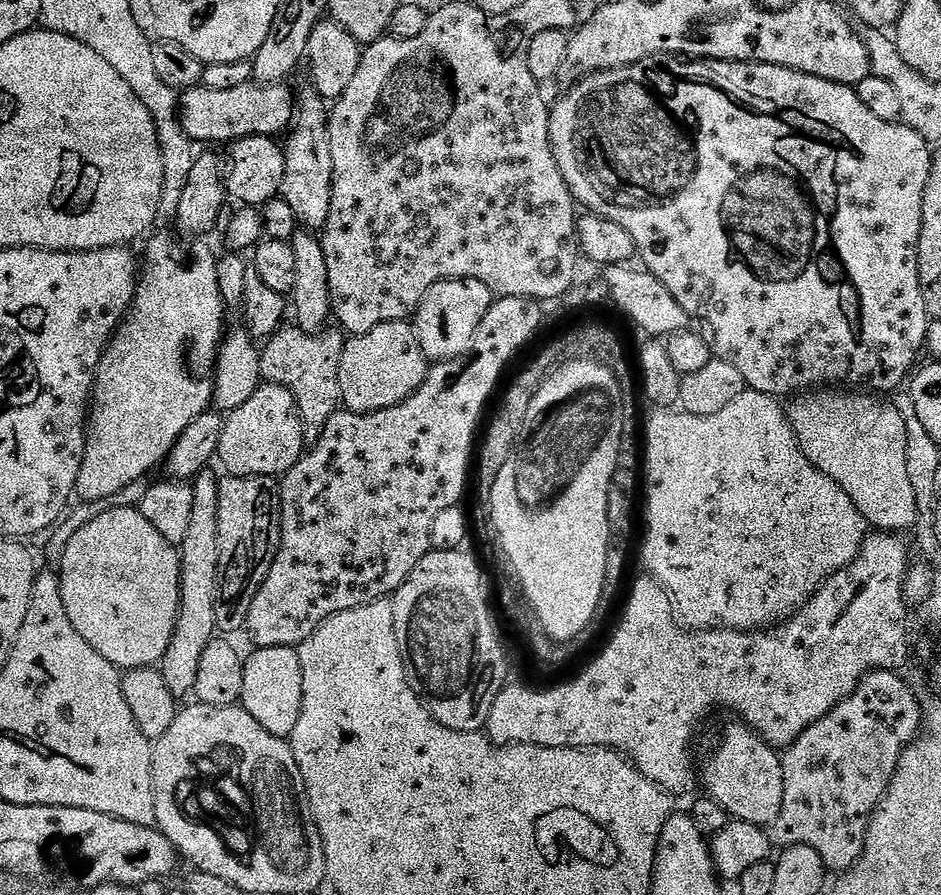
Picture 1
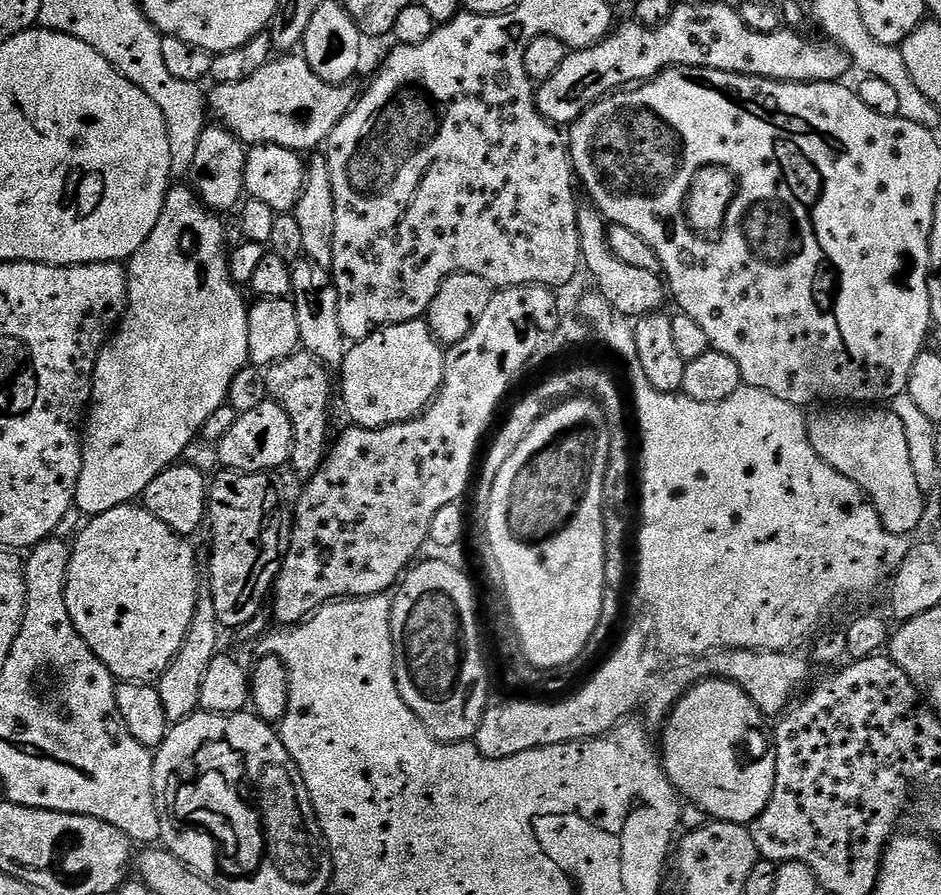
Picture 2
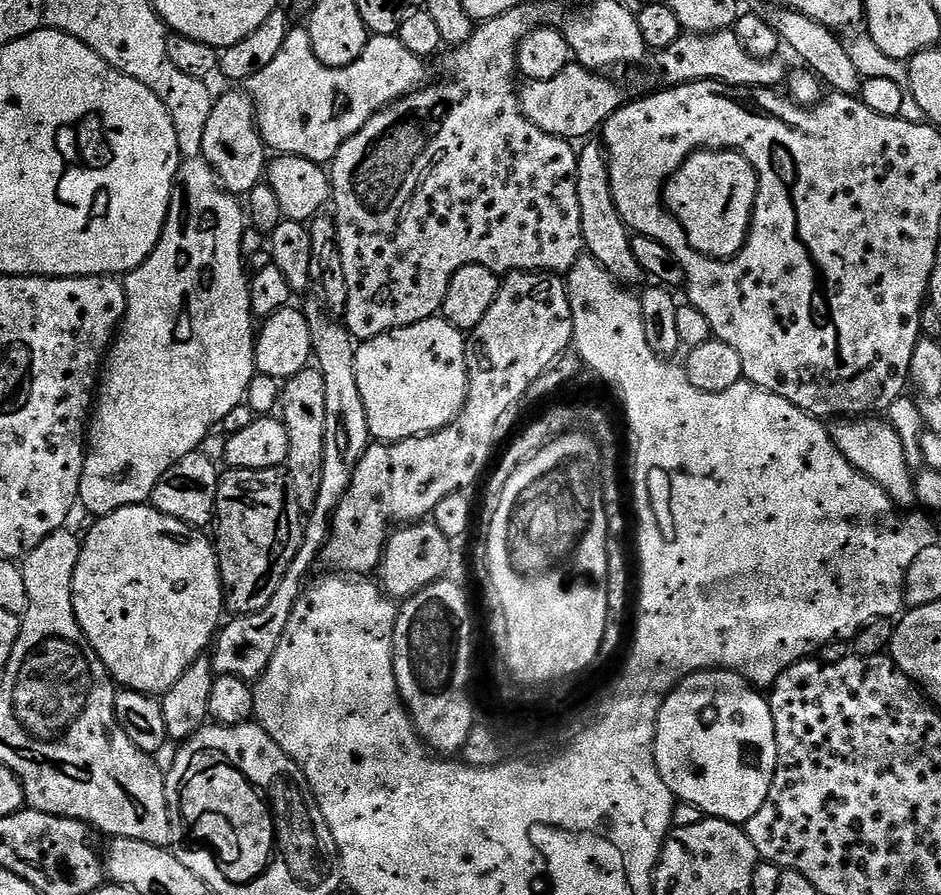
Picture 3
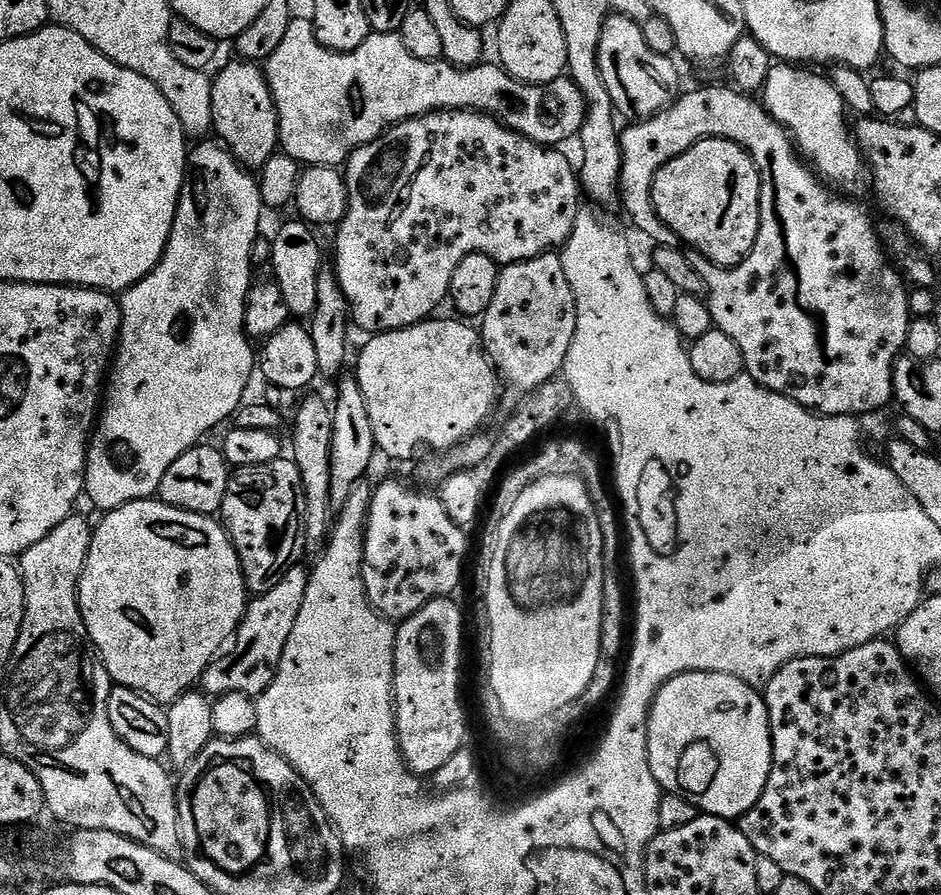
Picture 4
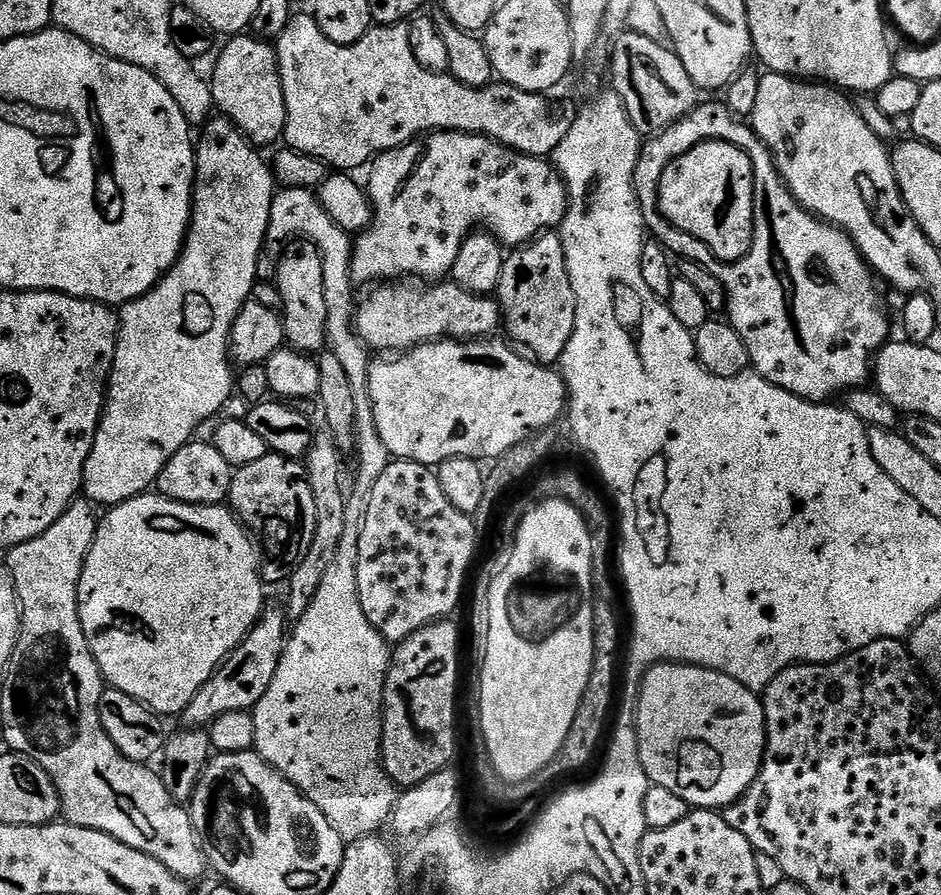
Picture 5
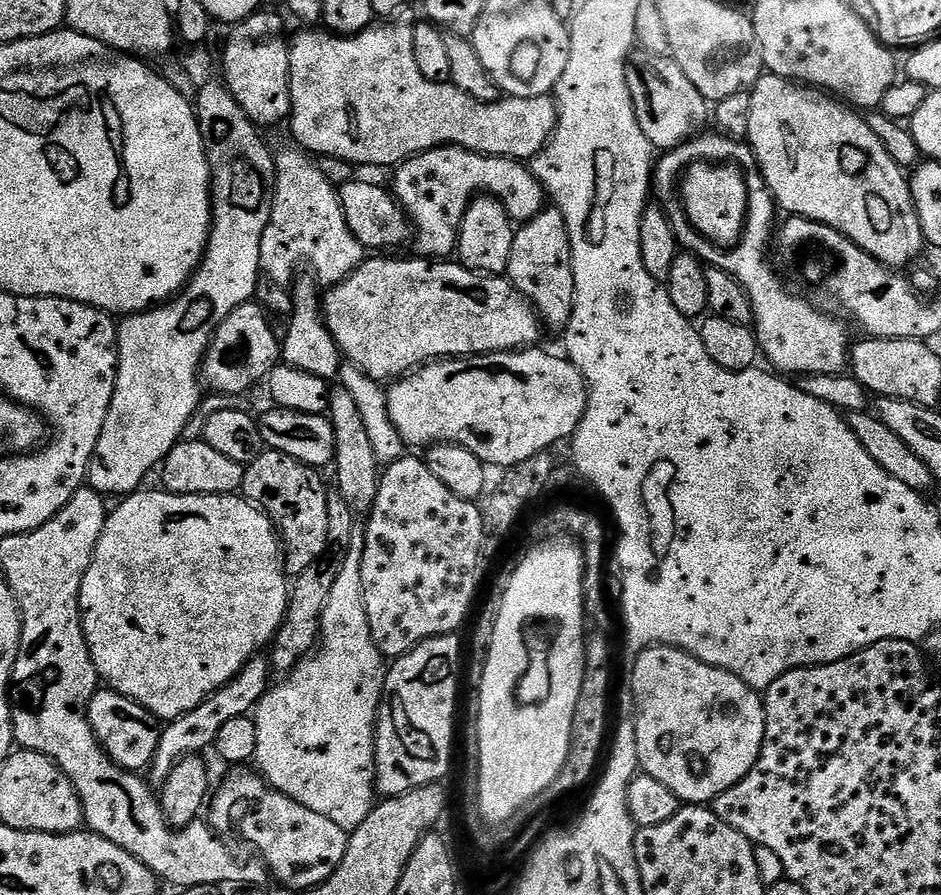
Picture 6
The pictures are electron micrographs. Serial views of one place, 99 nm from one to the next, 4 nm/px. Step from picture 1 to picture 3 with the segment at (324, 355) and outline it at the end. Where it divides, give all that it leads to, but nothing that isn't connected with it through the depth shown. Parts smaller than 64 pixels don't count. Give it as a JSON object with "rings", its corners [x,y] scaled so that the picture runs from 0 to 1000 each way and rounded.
{"rings":[[[335,409],[323,411],[300,429],[300,468],[304,476],[304,485],[308,485],[308,503],[304,526],[310,537],[310,551],[319,563],[320,573],[330,574],[338,561],[338,547],[342,547],[342,512],[346,503],[346,427],[340,412]]]}

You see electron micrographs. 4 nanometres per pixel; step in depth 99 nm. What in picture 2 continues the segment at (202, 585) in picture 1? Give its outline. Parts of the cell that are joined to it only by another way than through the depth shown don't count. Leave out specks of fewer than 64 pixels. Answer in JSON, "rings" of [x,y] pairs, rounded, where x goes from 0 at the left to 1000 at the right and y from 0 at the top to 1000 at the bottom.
{"rings":[[[214,665],[213,672],[208,674],[206,691],[202,695],[202,704],[198,708],[189,731],[183,736],[177,749],[168,758],[172,793],[176,793],[180,810],[193,807],[213,794],[215,761],[219,759],[219,747],[223,744],[223,740],[227,740],[227,735],[235,727],[234,709],[236,709],[236,703],[232,695],[232,682],[227,682],[224,665]]]}

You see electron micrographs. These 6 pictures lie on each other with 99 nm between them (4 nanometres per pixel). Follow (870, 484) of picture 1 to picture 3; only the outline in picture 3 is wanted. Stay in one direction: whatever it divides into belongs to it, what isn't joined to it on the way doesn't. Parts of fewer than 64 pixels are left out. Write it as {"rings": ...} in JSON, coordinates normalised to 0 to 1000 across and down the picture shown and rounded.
{"rings":[[[897,467],[885,473],[882,482],[891,503],[913,527],[920,530],[948,558],[949,564],[973,563],[971,527],[963,516],[959,491],[953,480],[939,467]]]}

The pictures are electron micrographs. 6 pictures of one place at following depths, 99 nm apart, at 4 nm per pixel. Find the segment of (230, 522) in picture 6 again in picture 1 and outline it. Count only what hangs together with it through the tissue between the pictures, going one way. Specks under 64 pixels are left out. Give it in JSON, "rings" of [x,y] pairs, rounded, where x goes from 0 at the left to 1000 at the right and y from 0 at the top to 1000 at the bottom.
{"rings":[[[143,566],[119,568],[116,572],[104,573],[95,585],[87,587],[73,601],[72,609],[67,609],[62,629],[66,673],[70,673],[70,686],[74,686],[79,704],[83,704],[83,708],[87,708],[87,713],[91,713],[91,717],[96,717],[96,722],[100,722],[100,726],[104,726],[104,731],[113,735],[113,740],[117,740],[125,747],[160,746],[169,743],[181,722],[181,713],[185,713],[185,702],[191,685],[191,619],[188,609],[176,606],[176,601],[172,601],[172,597],[168,597],[168,592],[164,592],[164,588],[159,588],[159,583],[155,583],[155,579],[151,579],[151,574]]]}

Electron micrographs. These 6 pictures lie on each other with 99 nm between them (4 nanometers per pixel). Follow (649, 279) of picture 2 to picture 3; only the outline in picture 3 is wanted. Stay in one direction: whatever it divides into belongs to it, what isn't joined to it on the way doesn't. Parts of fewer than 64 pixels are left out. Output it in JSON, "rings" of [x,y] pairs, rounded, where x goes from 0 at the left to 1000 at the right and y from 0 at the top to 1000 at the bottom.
{"rings":[[[622,160],[615,166],[614,181],[614,235],[622,278],[646,303],[658,317],[676,320],[679,313],[685,312],[682,297],[678,297],[678,288],[672,283],[672,264],[664,250],[661,239],[657,239],[657,230],[652,230],[652,217],[648,212],[648,190],[641,160]]]}

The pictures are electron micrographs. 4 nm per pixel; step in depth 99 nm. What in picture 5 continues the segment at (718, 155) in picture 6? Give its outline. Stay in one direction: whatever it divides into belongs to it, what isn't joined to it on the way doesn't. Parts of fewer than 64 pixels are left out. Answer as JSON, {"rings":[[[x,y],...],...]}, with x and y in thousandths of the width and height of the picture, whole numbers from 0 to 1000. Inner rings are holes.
{"rings":[[[762,114],[762,116],[741,115],[740,120],[736,121],[731,128],[724,132],[718,139],[713,139],[707,147],[701,147],[698,152],[683,158],[680,175],[678,177],[678,185],[674,190],[674,212],[676,213],[678,226],[680,227],[680,234],[684,240],[684,254],[691,260],[692,267],[696,269],[696,272],[702,273],[711,284],[722,288],[724,292],[732,291],[742,297],[750,297],[750,302],[755,302],[755,306],[759,306],[759,311],[763,311],[763,315],[767,315],[767,320],[774,330],[772,356],[775,362],[780,364],[780,369],[784,369],[784,373],[789,373],[789,382],[793,382],[793,391],[799,401],[798,410],[807,420],[814,422],[814,427],[818,427],[823,431],[827,431],[831,436],[835,436],[840,440],[844,440],[853,447],[865,447],[868,449],[883,448],[885,445],[888,445],[884,442],[891,441],[892,438],[894,438],[894,440],[900,440],[904,438],[905,435],[913,434],[923,428],[925,408],[928,406],[931,394],[934,393],[940,384],[945,383],[946,375],[944,375],[944,370],[948,366],[947,360],[944,359],[944,344],[939,341],[939,331],[935,327],[935,322],[937,323],[936,314],[933,312],[931,305],[923,299],[922,294],[918,291],[917,284],[912,279],[912,275],[904,268],[897,256],[891,255],[886,250],[881,250],[879,246],[872,246],[870,241],[858,237],[858,235],[843,221],[841,212],[833,207],[833,201],[829,198],[829,191],[825,189],[825,178],[820,174],[820,169],[809,159],[806,154],[806,150],[799,144],[798,137],[779,130],[774,123],[774,117],[768,114]],[[757,156],[778,160],[796,173],[797,181],[800,183],[800,199],[803,206],[802,222],[808,226],[812,223],[812,232],[808,230],[802,234],[799,277],[789,289],[778,294],[763,291],[759,283],[743,269],[742,266],[735,265],[729,258],[723,257],[721,253],[714,251],[713,248],[705,241],[700,232],[700,204],[704,201],[705,191],[708,190],[717,178],[721,178],[723,173],[727,173],[734,168],[735,164]],[[866,295],[872,295],[872,297],[876,298],[877,306],[884,313],[880,313],[875,317],[875,315],[863,305],[863,298],[865,298]]]}

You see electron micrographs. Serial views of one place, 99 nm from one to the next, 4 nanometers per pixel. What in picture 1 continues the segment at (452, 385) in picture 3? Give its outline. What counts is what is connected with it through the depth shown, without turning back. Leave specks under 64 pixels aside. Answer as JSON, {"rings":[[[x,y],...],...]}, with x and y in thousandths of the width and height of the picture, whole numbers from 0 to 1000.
{"rings":[[[434,358],[410,360],[406,364],[397,364],[384,375],[375,375],[367,383],[363,404],[361,406],[361,445],[365,455],[372,460],[401,460],[414,454],[423,454],[455,421],[457,403],[451,399],[448,387],[442,377],[442,368]]]}

